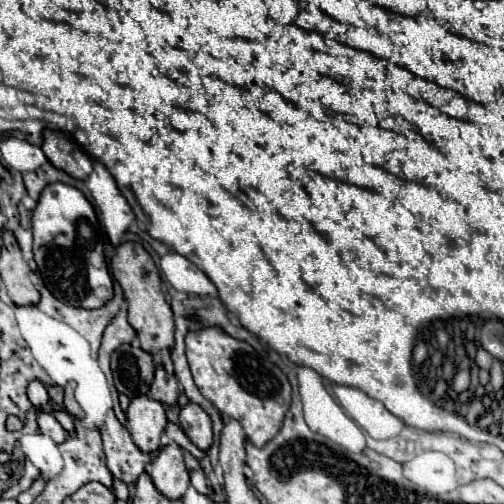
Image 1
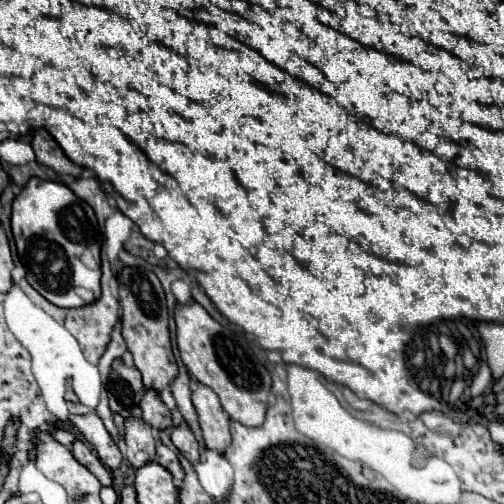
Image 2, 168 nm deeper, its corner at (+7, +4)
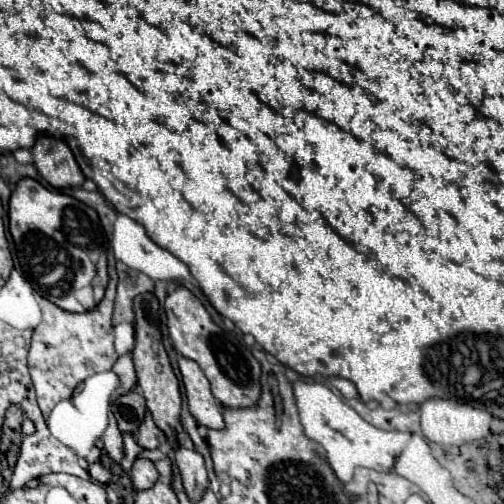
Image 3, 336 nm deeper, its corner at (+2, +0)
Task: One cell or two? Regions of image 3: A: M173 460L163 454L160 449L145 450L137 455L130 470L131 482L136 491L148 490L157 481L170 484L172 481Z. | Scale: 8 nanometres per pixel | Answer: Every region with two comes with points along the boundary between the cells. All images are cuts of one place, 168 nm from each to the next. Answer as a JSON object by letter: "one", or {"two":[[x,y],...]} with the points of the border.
{"A":{"two":[[137,458],[147,458],[154,466],[160,480]]}}

